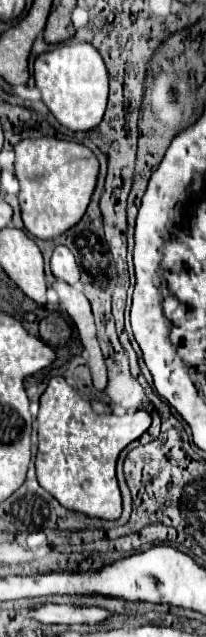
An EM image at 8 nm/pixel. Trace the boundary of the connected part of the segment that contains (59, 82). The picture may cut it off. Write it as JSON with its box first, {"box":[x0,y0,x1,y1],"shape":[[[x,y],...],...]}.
{"box":[33,44,109,132],"shape":[[[65,44],[51,52],[39,54],[35,60],[33,76],[37,88],[43,94],[45,106],[59,120],[59,124],[73,132],[87,132],[99,126],[107,106],[109,82],[105,62],[91,44]]]}

